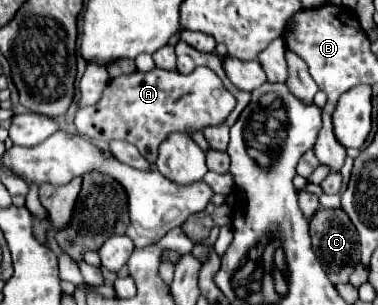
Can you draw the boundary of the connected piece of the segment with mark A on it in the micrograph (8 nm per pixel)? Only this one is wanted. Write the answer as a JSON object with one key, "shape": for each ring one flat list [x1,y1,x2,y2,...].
{"shape":[[199,66,191,74,155,68,145,74,133,72,111,80,97,104,77,112,75,126,81,136,91,140,109,142,113,138,121,138,133,142,141,156,149,164,155,164,159,144,167,140,171,132,185,132,189,136,193,132,203,132,209,126,225,122,233,112,233,106,233,94,229,94,221,78,207,66]]}

